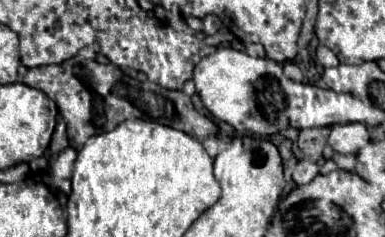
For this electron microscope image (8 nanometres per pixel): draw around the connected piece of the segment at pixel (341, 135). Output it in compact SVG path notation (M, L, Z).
M351 123L351 125L333 125L329 129L329 147L335 153L343 155L355 155L361 147L369 143L369 133L367 127L361 123Z

